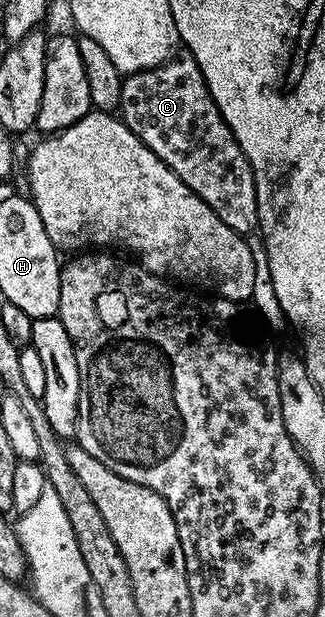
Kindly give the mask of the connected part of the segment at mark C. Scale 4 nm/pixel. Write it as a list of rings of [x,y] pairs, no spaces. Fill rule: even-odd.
[[[172,56],[159,66],[124,77],[121,88],[121,104],[118,113],[123,123],[137,135],[170,170],[205,204],[209,204],[238,234],[248,235],[259,225],[255,174],[251,171],[245,152],[237,144],[233,132],[225,124],[209,88],[205,76],[190,56]]]

